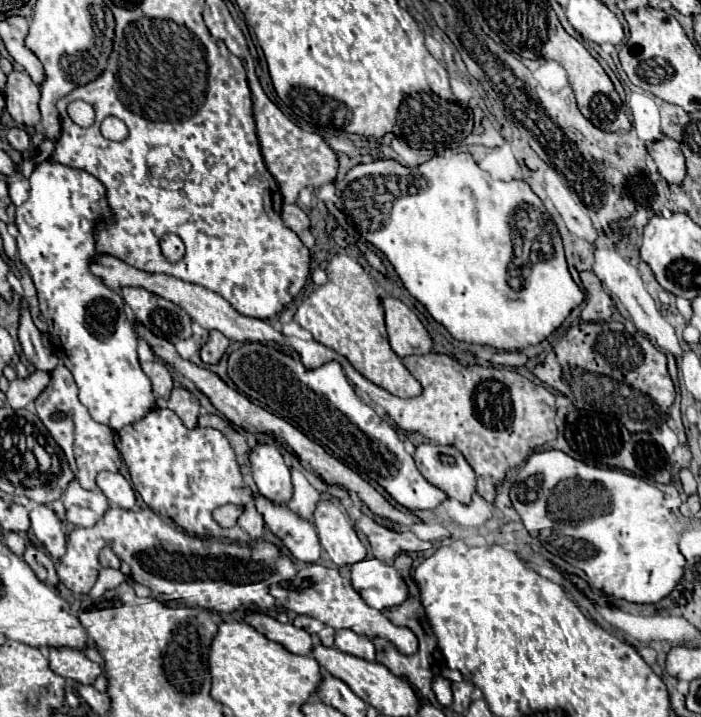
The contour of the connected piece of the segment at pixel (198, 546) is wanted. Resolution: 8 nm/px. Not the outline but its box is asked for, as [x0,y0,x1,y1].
[58,507,298,613]

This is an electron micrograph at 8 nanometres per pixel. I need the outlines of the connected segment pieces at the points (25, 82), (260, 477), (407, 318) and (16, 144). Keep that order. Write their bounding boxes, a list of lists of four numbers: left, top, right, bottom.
[[6,71,40,127],[250,443,292,505],[380,295,432,359],[6,127,30,153]]

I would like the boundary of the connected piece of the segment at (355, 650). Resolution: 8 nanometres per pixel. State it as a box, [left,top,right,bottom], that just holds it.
[334,629,376,661]

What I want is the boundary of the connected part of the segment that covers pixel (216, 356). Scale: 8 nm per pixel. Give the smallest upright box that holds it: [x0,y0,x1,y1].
[200,331,230,365]

